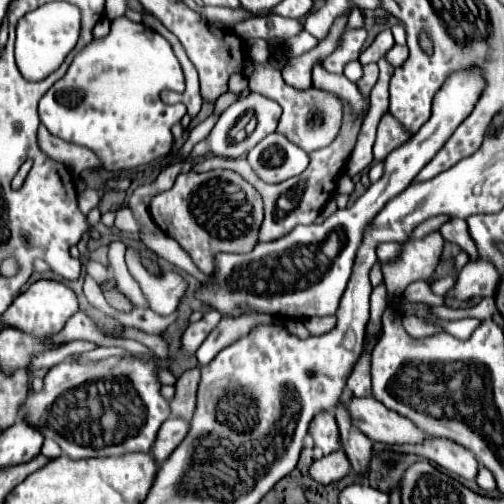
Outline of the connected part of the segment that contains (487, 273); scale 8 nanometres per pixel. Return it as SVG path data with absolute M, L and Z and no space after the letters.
M483 257L469 261L461 273L457 285L447 293L447 297L457 299L471 299L471 297L493 297L499 283L499 273L495 265Z

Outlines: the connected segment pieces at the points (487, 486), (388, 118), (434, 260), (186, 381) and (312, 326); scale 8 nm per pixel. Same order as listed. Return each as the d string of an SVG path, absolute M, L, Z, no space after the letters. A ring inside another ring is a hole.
M479 465L477 483L479 483L479 487L485 489L485 491L493 491L493 489L495 489L495 479L493 479L491 471L487 471L487 467L481 467L481 465Z
M385 113L377 125L377 139L373 145L375 161L383 161L395 147L405 143L407 137L411 135L407 135L407 131L399 127L399 121L391 113Z
M433 231L419 241L407 241L401 257L395 263L383 265L383 277L389 295L403 295L409 283L419 279L427 281L435 273L441 251L443 237L439 231Z
M199 369L185 371L175 383L175 395L171 399L171 417L191 419L195 411L195 395L199 385Z
M327 315L327 317L311 317L305 321L305 327L311 335L323 335L327 331L331 331L335 327L335 317Z

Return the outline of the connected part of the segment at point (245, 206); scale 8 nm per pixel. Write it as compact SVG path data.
M225 169L199 175L179 175L173 189L153 197L149 211L161 231L173 237L205 275L211 275L213 271L215 253L251 251L257 245L257 235L263 221L261 195L235 171Z

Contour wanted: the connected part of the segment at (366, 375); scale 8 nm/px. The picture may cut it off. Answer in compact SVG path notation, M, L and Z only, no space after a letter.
M361 355L359 363L355 365L349 381L347 381L347 389L357 395L357 397L369 397L371 395L371 373L369 373L369 361L371 355Z

